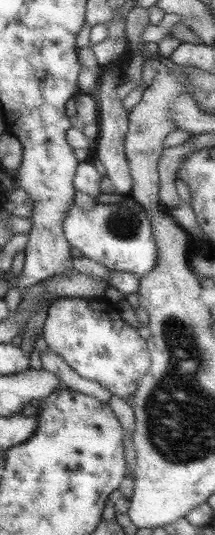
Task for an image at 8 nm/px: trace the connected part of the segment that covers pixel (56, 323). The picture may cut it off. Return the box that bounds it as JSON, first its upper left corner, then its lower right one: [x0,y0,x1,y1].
[42,297,151,399]

